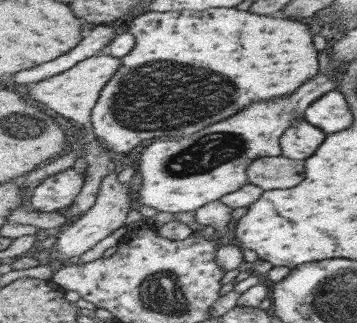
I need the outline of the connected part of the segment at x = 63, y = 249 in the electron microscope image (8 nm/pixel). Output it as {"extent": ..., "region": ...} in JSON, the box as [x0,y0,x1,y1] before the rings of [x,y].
{"extent":[50,172,134,258],"region":[[[115,172],[107,174],[103,178],[97,202],[85,214],[72,220],[67,230],[64,230],[64,233],[58,238],[58,242],[50,249],[50,252],[58,251],[60,258],[81,256],[81,253],[91,250],[97,242],[101,242],[107,236],[111,236],[117,228],[125,226],[125,220],[129,218],[131,208],[134,208],[131,204],[133,204],[133,198],[131,198],[129,182],[121,182]]]}

